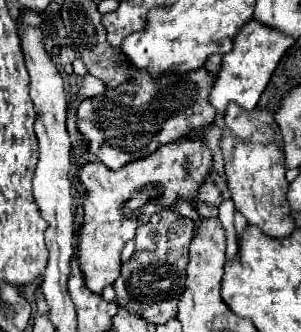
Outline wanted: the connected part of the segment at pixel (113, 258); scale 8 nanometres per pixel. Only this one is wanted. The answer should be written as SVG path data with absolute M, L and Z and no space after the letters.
M183 137L117 171L107 169L97 159L91 159L79 169L79 179L87 185L89 197L83 207L85 221L79 231L77 261L93 293L101 293L105 285L111 285L119 277L121 251L125 243L135 237L139 225L147 223L159 209L175 209L177 199L191 201L195 193L199 193L199 185L205 181L207 173L211 173L211 161L211 151L203 141Z

